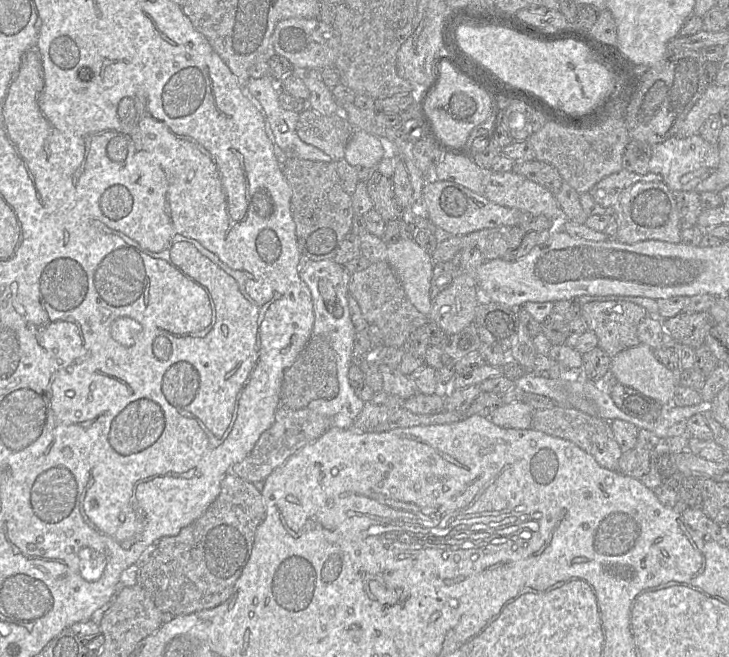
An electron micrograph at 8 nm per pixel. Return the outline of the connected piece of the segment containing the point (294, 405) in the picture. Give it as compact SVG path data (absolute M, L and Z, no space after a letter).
M311 337L293 365L284 372L281 406L292 410L307 408L313 400L335 398L338 391L335 352L323 337Z

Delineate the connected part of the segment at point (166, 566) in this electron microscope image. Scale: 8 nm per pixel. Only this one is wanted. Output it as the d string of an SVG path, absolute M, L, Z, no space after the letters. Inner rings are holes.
M233 473L226 474L220 484L220 494L200 518L182 528L177 535L157 541L148 560L141 562L133 571L135 583L151 596L162 613L174 616L211 609L224 603L232 595L235 583L249 560L256 530L265 516L263 496L253 483Z

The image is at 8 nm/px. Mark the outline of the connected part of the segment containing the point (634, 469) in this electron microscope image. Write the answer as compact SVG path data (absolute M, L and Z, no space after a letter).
M640 429L635 447L621 455L618 462L618 471L621 474L635 478L646 487L656 489L663 485L661 475L657 469L658 459L663 455L675 455L687 450L689 436L674 436L660 438L649 430Z

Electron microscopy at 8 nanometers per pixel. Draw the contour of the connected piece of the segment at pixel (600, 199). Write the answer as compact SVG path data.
M621 169L619 172L604 177L589 191L593 199L605 209L611 209L620 193L636 182L660 182L660 174L648 172L640 175Z

